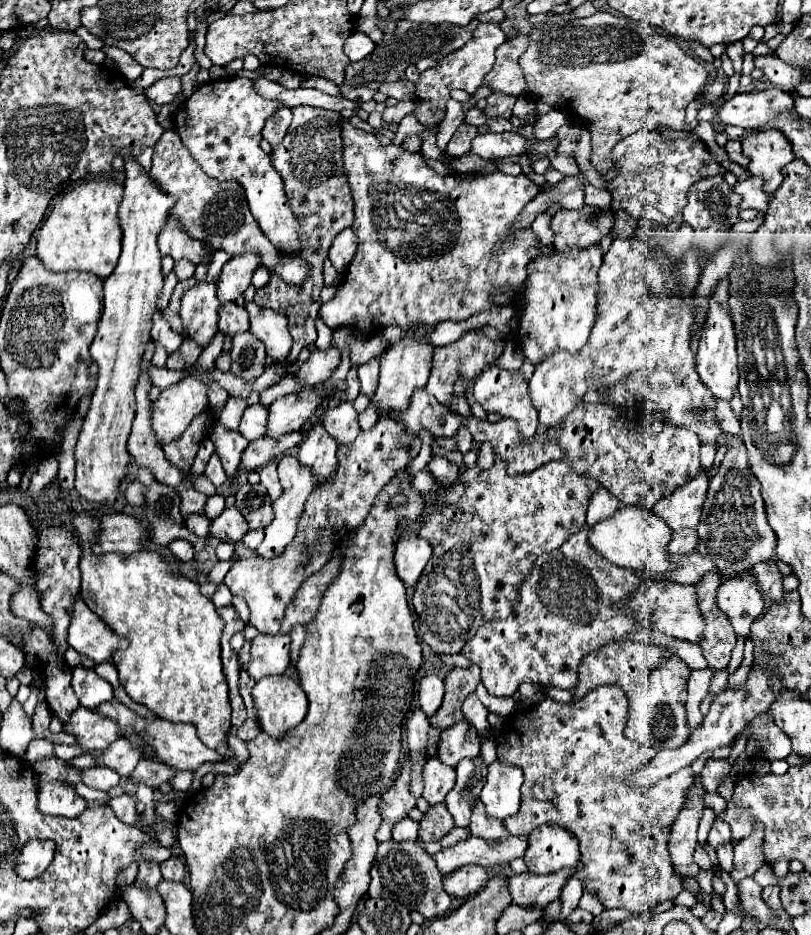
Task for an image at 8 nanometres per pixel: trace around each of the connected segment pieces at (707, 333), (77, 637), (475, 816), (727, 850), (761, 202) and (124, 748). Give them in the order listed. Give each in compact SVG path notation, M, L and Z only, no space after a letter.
M710 297L710 309L706 313L706 325L700 337L700 349L696 355L696 371L704 385L720 399L730 399L738 385L738 353L736 353L736 331L734 321L728 309L728 299L724 297Z
M76 597L68 629L68 645L80 655L90 657L96 663L104 663L114 655L114 651L128 647L130 639L112 631L94 611L86 607L80 597Z
M482 801L476 803L474 811L472 811L472 819L470 819L470 833L474 837L480 839L492 839L492 841L506 841L510 839L510 831L504 827L504 823L500 819L492 819L484 813L484 805Z
M731 843L721 845L716 849L719 866L730 871L733 867L733 845Z
M746 177L746 179L740 179L734 187L736 193L742 195L744 203L740 205L740 209L748 209L748 207L754 207L756 211L762 211L766 213L768 209L768 193L764 191L764 179L758 179L758 177Z
M118 739L112 743L100 759L96 759L96 765L114 769L120 777L128 777L134 771L134 765L140 761L142 753L138 747L134 747L128 739Z

